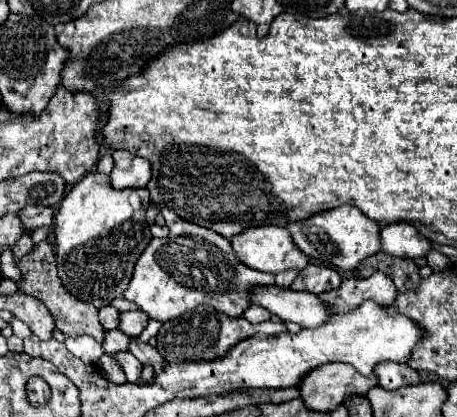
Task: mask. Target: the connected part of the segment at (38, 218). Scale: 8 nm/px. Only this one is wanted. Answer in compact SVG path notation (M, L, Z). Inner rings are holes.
M27 206L19 212L19 218L27 230L41 228L41 226L51 228L55 220L55 210L51 206Z

